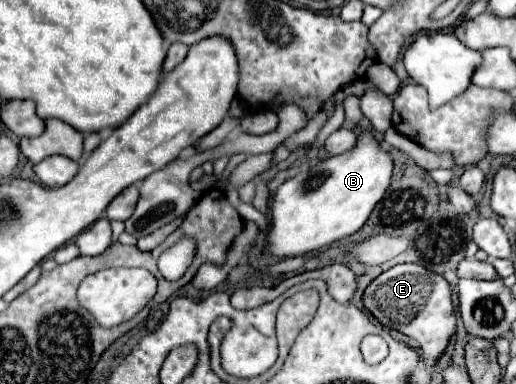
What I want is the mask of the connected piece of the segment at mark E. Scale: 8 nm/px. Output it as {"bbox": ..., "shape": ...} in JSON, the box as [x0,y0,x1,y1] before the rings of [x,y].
{"bbox":[364,264,456,366],"shape":[[[398,264],[382,272],[364,292],[364,306],[372,316],[406,336],[412,336],[422,352],[426,366],[434,366],[444,354],[452,334],[456,332],[456,310],[452,302],[452,288],[448,280],[420,264]]]}

